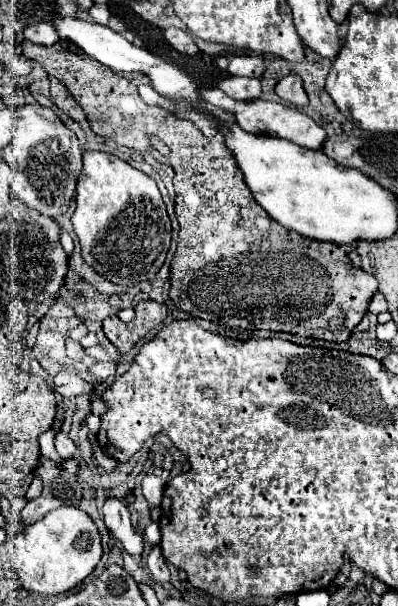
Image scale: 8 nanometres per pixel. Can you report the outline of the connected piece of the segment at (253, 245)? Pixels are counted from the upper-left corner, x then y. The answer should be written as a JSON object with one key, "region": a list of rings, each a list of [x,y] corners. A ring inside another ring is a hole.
{"region":[[[24,41],[24,55],[36,59],[46,73],[54,75],[74,101],[84,109],[90,129],[96,135],[114,139],[118,145],[130,147],[134,151],[150,153],[160,163],[170,165],[176,171],[174,191],[176,191],[176,219],[180,223],[180,245],[176,247],[172,259],[172,289],[170,297],[176,307],[192,317],[200,317],[222,327],[236,331],[288,331],[300,337],[316,337],[324,341],[344,343],[350,337],[350,331],[360,323],[368,305],[378,291],[376,277],[368,275],[362,269],[356,269],[346,251],[338,245],[302,237],[284,229],[278,221],[272,221],[268,213],[256,205],[248,187],[242,181],[242,173],[232,159],[230,149],[224,145],[224,137],[216,133],[212,139],[206,139],[196,125],[190,121],[178,119],[174,113],[146,105],[132,81],[112,73],[112,69],[84,57],[70,41],[58,41],[52,47],[36,45]],[[148,135],[158,135],[170,149],[170,155],[164,157],[154,151],[148,143]]]}

